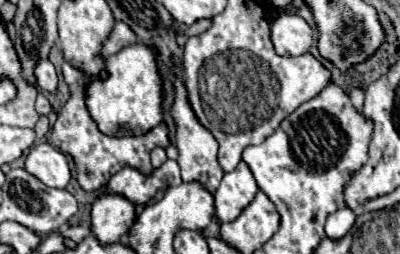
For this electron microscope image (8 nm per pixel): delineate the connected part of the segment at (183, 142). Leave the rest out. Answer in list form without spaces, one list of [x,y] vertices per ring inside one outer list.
[[[173,63],[171,73],[175,77],[175,83],[173,83],[175,85],[175,99],[171,105],[171,119],[175,123],[175,147],[179,151],[177,163],[181,167],[181,177],[183,177],[183,181],[203,181],[203,183],[207,183],[205,185],[207,189],[217,191],[217,187],[225,175],[225,171],[221,169],[221,165],[217,161],[217,149],[219,149],[217,139],[213,137],[213,133],[209,129],[205,129],[199,123],[199,119],[189,103],[189,93],[187,93],[185,81],[183,81],[183,67]]]

